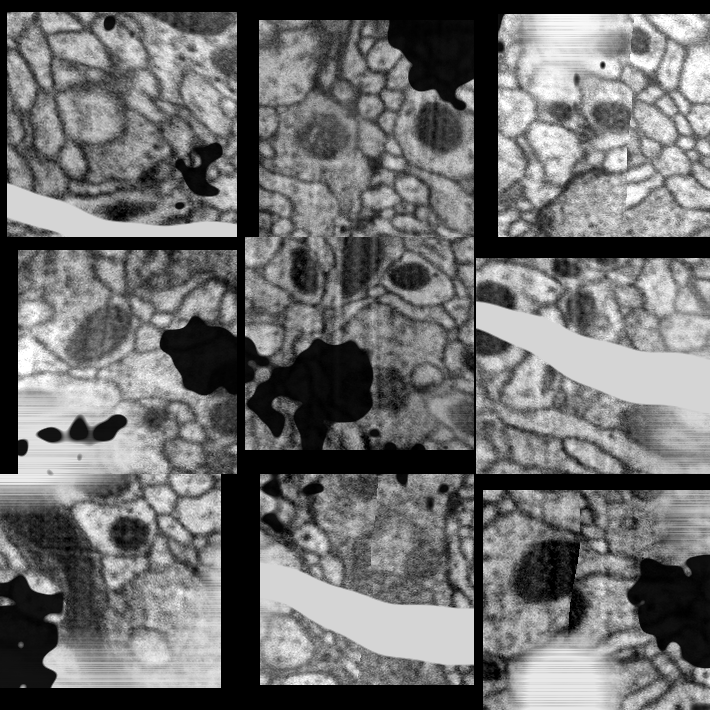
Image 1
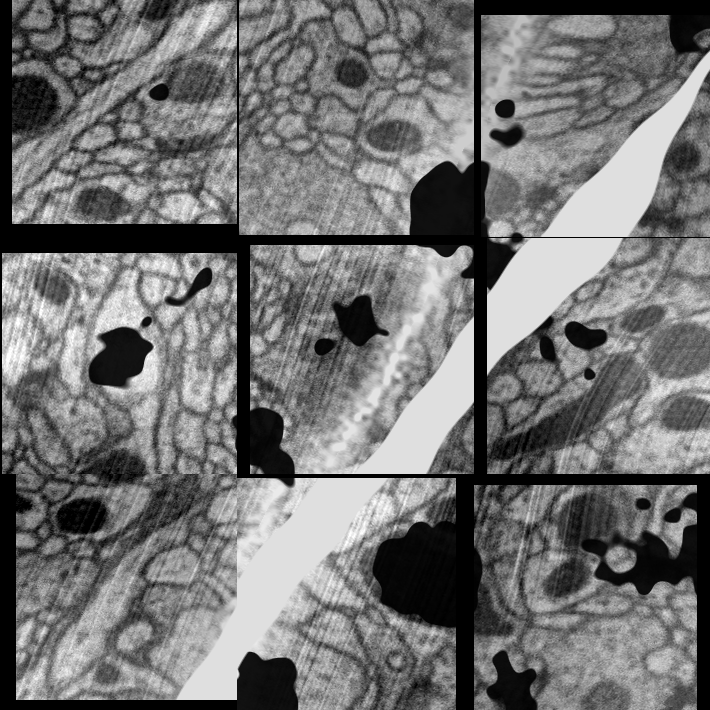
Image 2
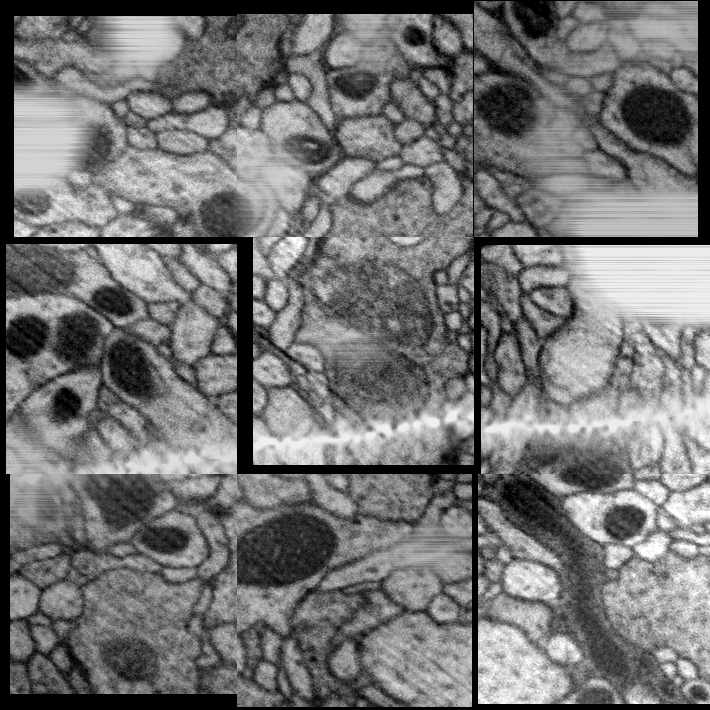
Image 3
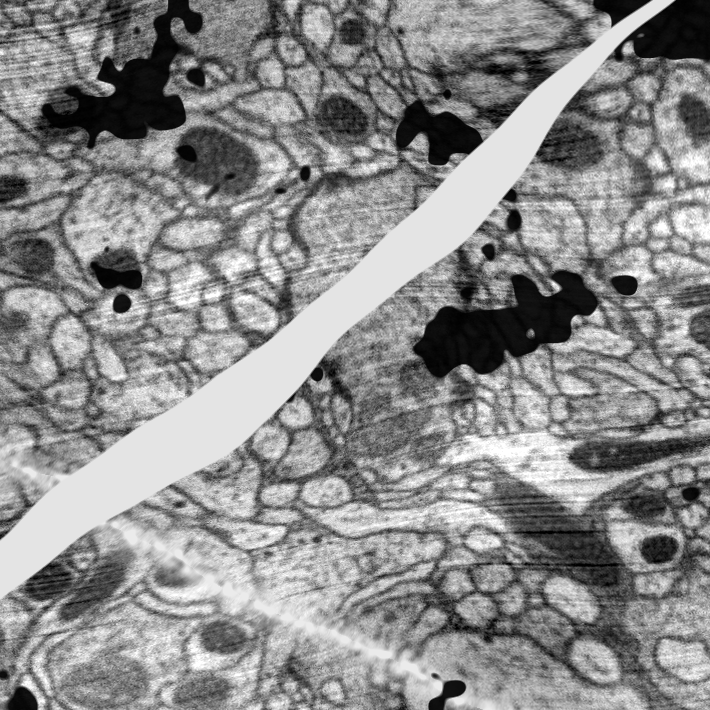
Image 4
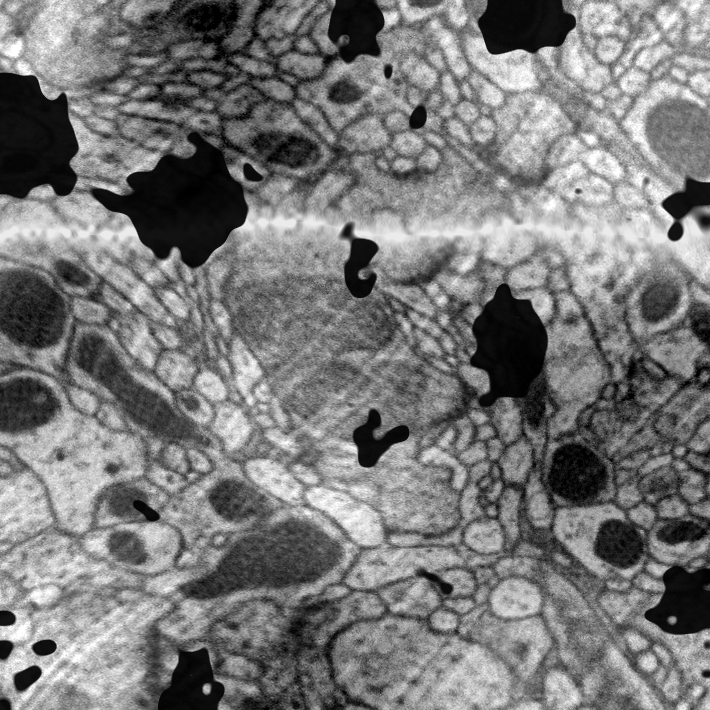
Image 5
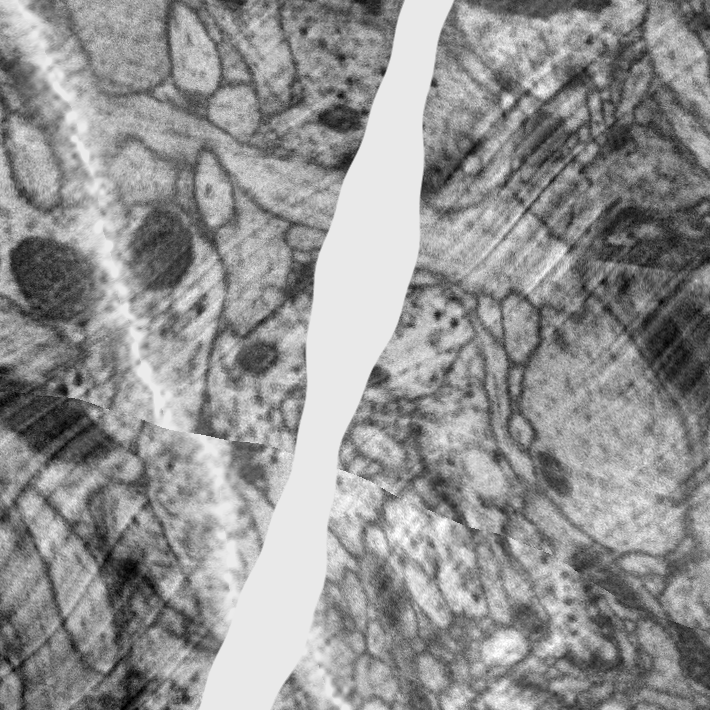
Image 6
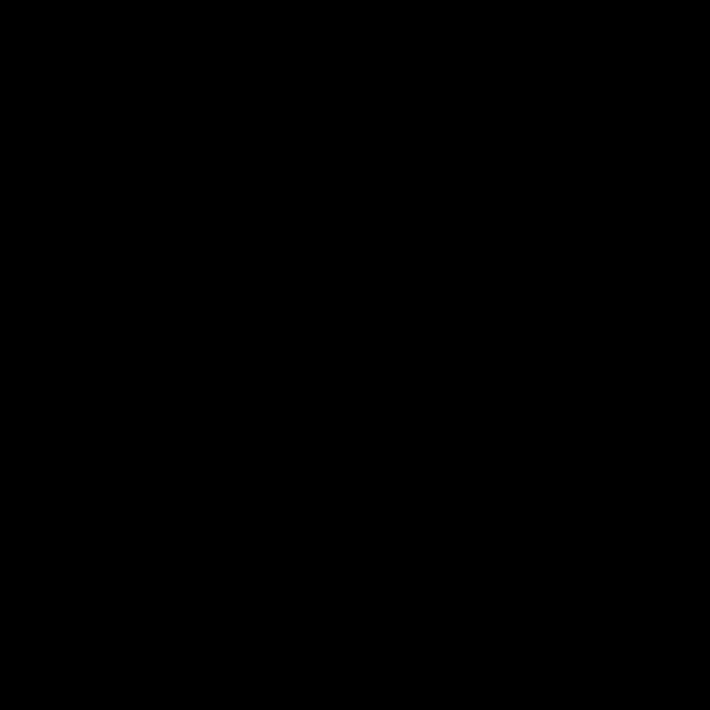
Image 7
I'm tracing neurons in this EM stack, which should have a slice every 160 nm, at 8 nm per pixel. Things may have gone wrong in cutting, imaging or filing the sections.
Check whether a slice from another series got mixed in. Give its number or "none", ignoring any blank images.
6

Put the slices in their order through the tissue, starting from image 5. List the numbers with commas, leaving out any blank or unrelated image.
5, 2, 3, 1, 4

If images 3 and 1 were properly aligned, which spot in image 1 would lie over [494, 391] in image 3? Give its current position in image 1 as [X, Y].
[12, 140]

